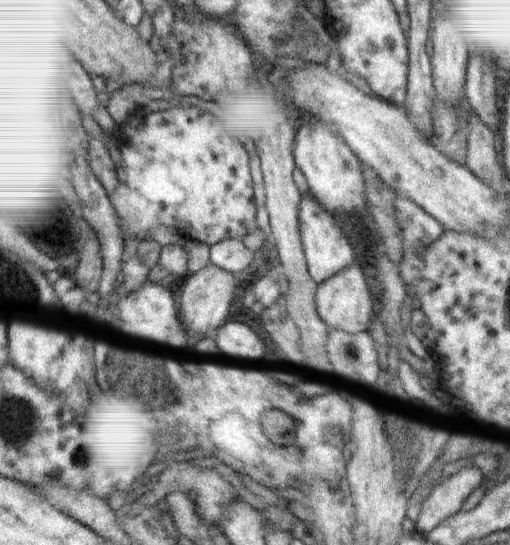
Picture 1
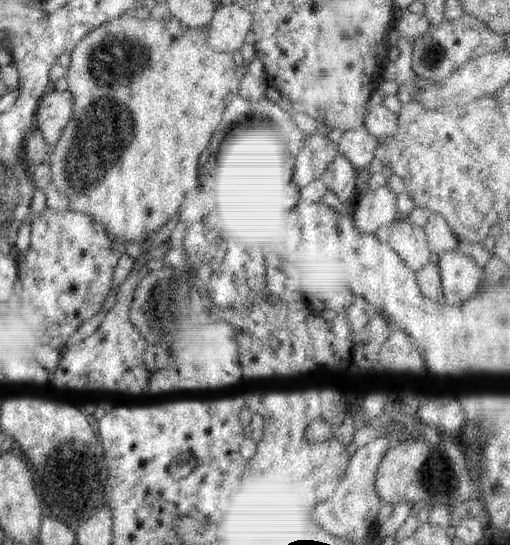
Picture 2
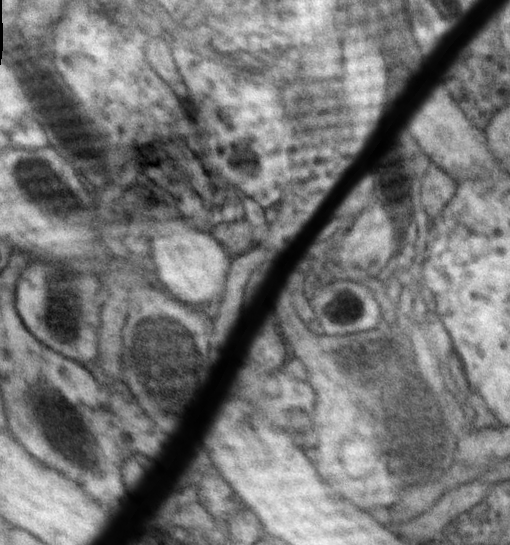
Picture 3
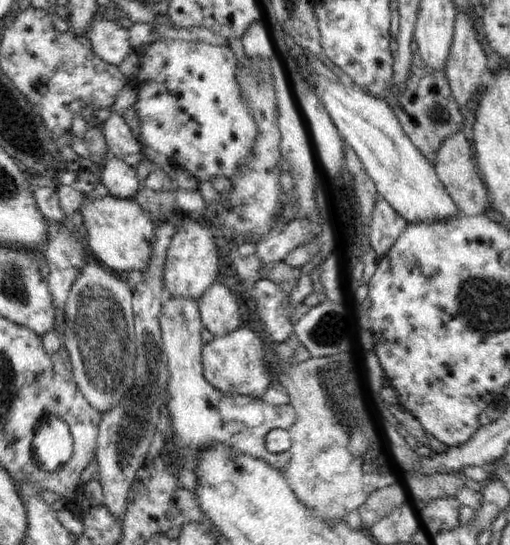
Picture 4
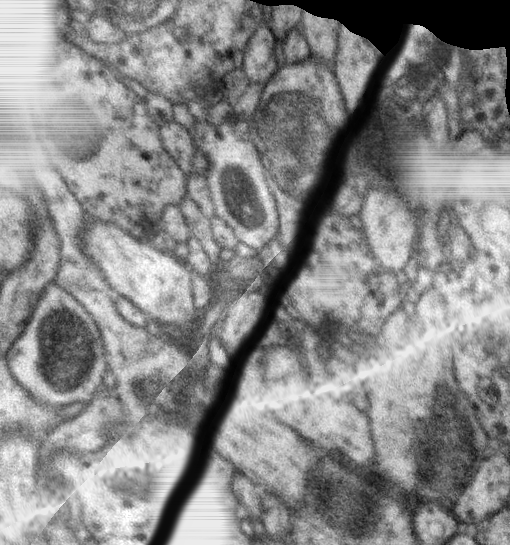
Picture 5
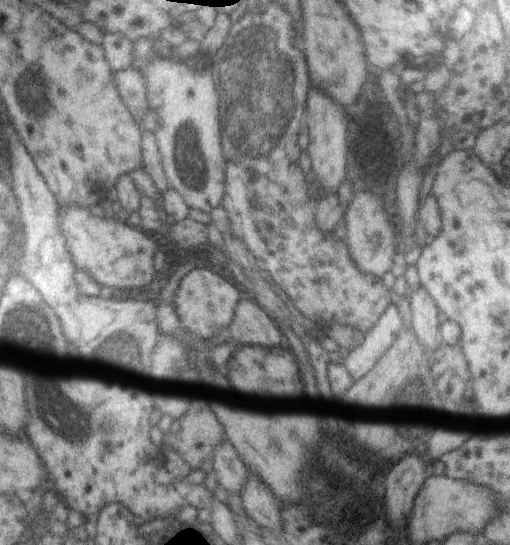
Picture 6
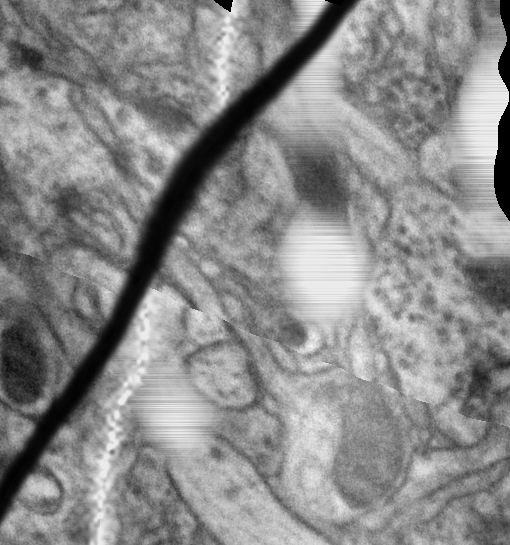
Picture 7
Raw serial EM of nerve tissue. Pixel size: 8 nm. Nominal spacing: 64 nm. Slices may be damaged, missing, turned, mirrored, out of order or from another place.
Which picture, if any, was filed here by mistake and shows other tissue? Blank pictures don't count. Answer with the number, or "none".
2

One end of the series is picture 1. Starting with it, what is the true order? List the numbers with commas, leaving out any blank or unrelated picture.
1, 4, 3, 7, 6, 5

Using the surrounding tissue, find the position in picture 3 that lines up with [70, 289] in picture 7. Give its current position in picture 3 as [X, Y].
[120, 236]

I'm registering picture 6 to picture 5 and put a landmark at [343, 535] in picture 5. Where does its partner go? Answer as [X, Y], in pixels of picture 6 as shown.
[331, 510]

